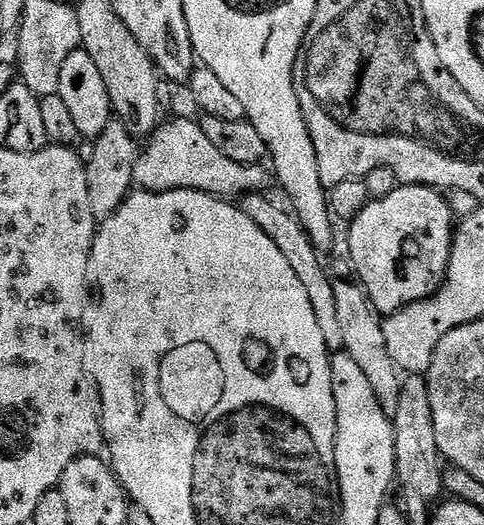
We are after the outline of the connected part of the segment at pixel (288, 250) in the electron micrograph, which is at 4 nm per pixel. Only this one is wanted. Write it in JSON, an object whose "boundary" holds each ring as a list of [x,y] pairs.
{"boundary":[[[259,192],[246,193],[240,199],[239,206],[285,255],[285,259],[293,268],[293,272],[297,274],[297,278],[299,278],[309,296],[310,304],[314,310],[316,326],[318,326],[319,333],[325,340],[325,345],[328,349],[336,349],[339,344],[340,324],[338,322],[338,308],[335,304],[334,283],[332,279],[327,278],[319,262],[320,255],[310,242],[309,236],[302,230],[296,217],[288,211],[286,211],[287,213],[283,212],[261,195],[263,194]]]}

